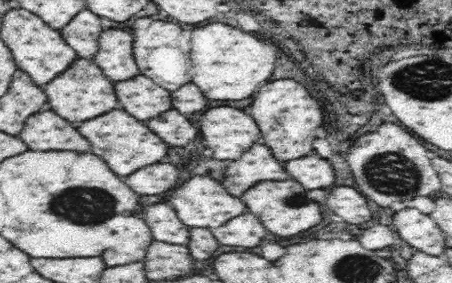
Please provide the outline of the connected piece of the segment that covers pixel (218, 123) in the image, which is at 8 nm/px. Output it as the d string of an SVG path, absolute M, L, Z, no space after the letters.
M218 106L218 108L210 108L202 114L200 120L200 134L204 138L204 144L208 148L214 150L214 158L216 160L238 160L252 144L260 142L262 144L262 136L260 130L256 126L256 122L252 120L252 116L244 114L242 110L230 108L230 106Z

